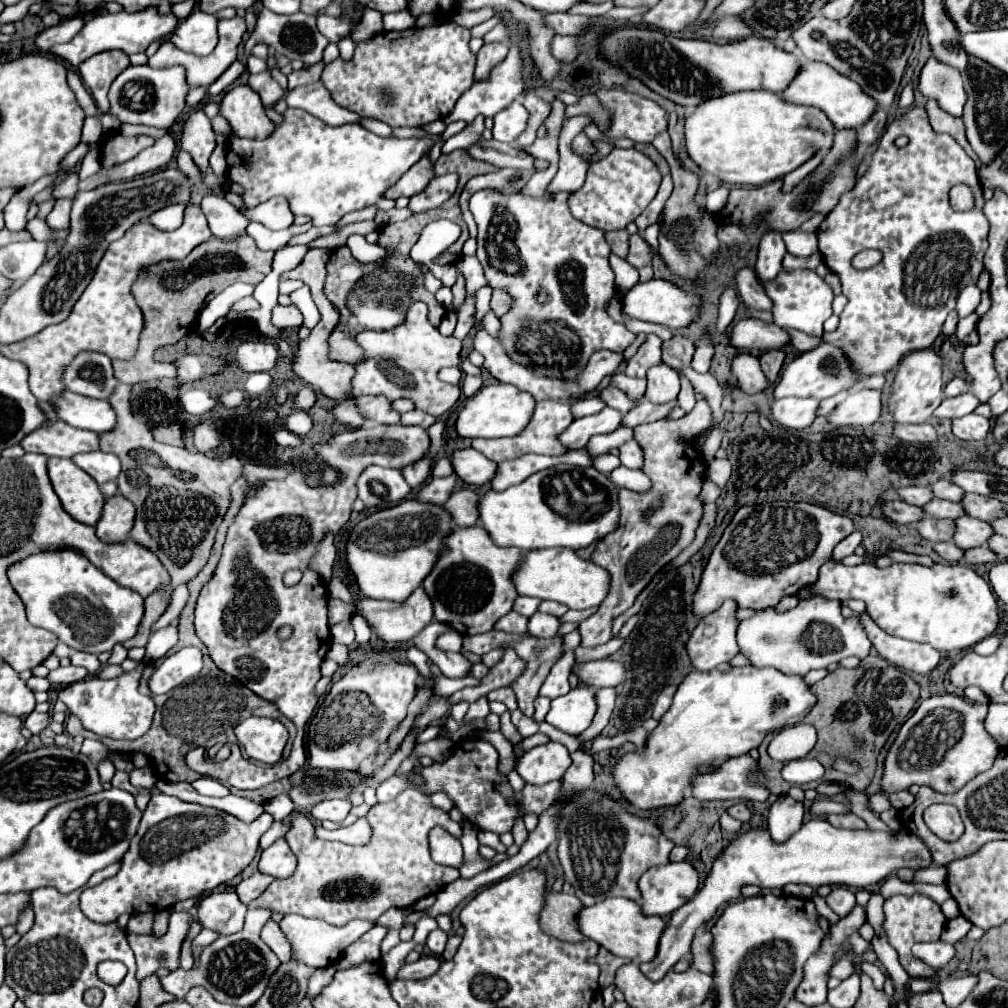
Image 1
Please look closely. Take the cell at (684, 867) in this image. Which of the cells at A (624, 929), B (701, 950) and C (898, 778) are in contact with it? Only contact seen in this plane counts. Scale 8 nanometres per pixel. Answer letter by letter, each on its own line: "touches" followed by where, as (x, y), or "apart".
A: touches (652, 914)
B: apart
C: apart

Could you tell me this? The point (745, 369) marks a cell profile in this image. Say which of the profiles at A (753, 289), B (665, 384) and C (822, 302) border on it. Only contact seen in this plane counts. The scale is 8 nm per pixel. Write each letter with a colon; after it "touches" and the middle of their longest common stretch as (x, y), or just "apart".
A: apart
B: apart
C: apart

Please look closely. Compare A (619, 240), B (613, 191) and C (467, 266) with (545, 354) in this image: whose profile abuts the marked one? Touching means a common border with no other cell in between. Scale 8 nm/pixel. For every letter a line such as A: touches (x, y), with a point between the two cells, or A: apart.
A: touches (606, 242)
B: touches (579, 219)
C: touches (482, 268)

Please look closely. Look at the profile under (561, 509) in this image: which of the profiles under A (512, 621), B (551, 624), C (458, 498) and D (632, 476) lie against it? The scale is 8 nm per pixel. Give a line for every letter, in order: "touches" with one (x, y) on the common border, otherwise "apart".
A: apart
B: apart
C: touches (478, 508)
D: touches (613, 481)

